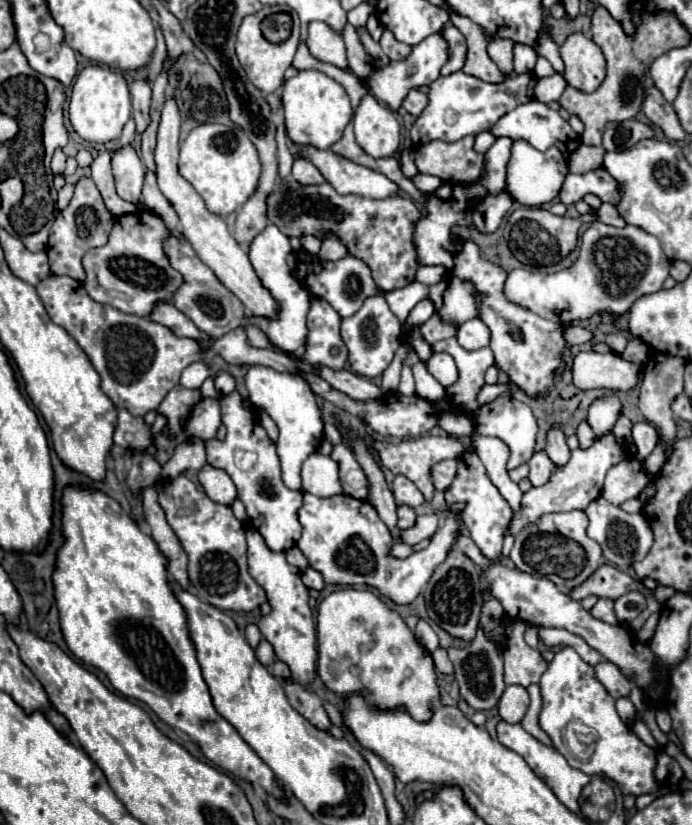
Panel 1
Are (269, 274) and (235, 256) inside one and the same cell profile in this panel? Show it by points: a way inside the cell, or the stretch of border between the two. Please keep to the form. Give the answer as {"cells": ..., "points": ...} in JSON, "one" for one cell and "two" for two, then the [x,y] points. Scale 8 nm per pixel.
{"cells":"two","points":[[247,249],[250,261],[260,281],[266,286],[266,289],[270,290],[274,299],[280,304],[280,312],[277,319],[266,322]]}

